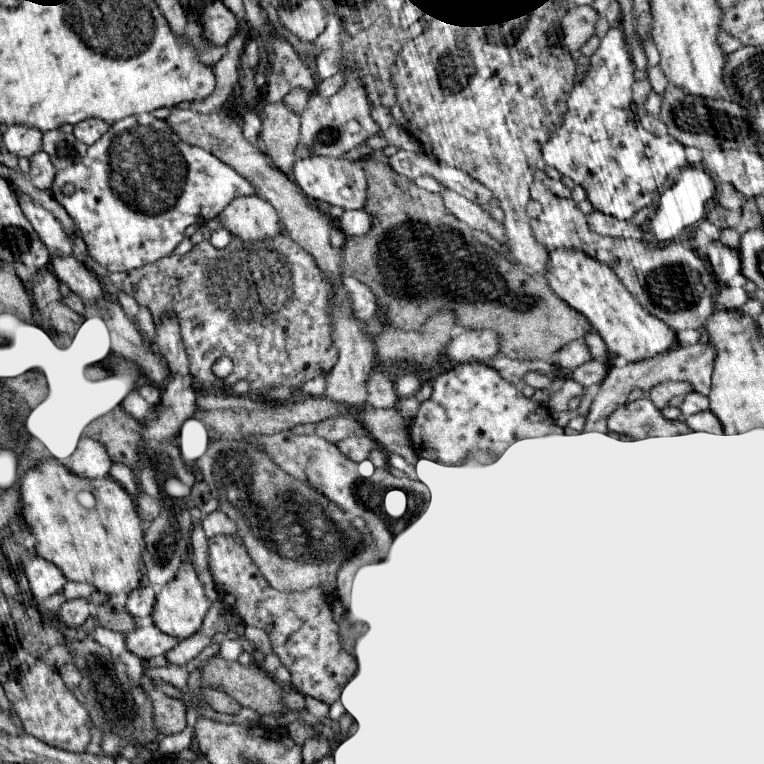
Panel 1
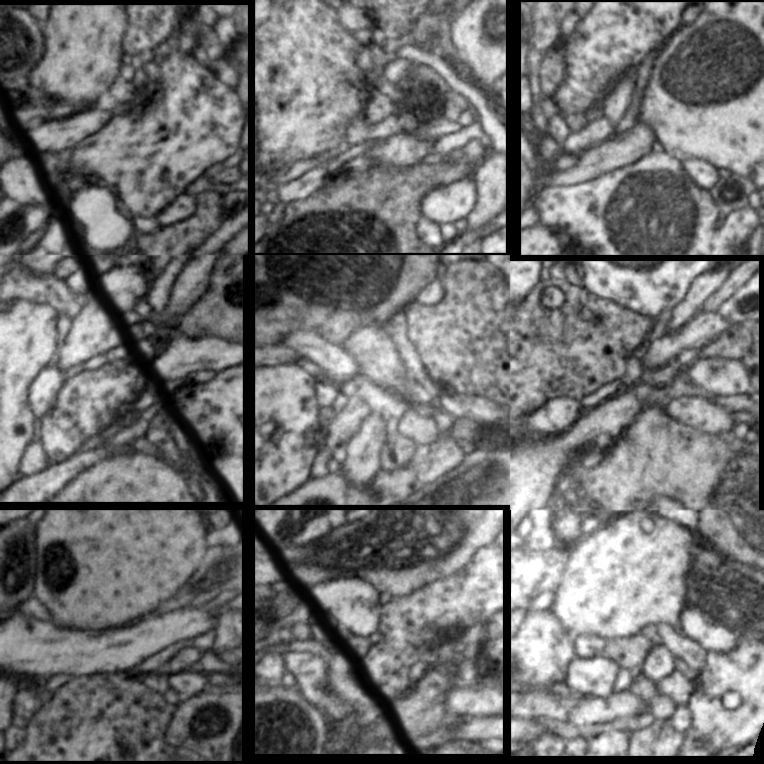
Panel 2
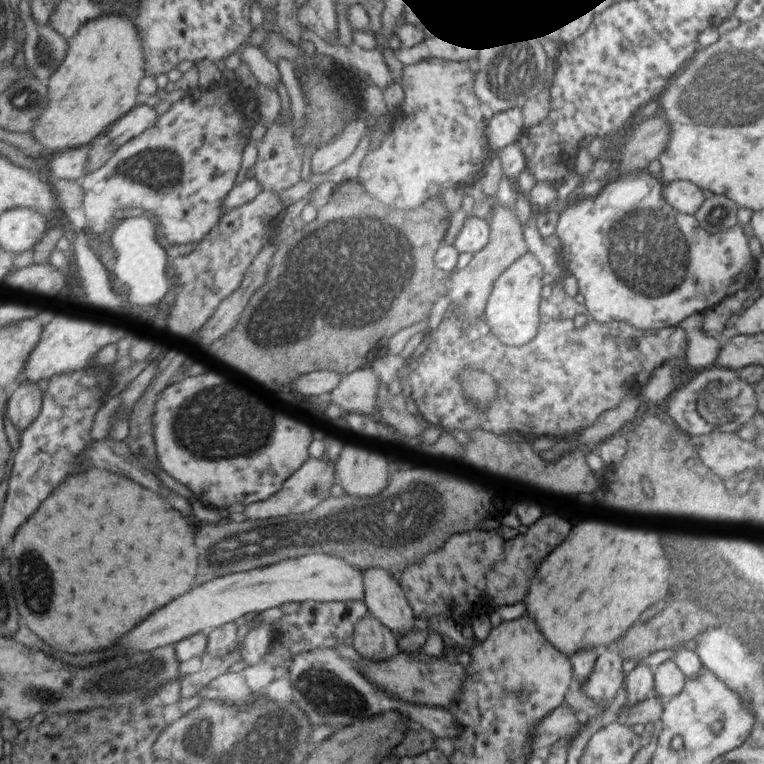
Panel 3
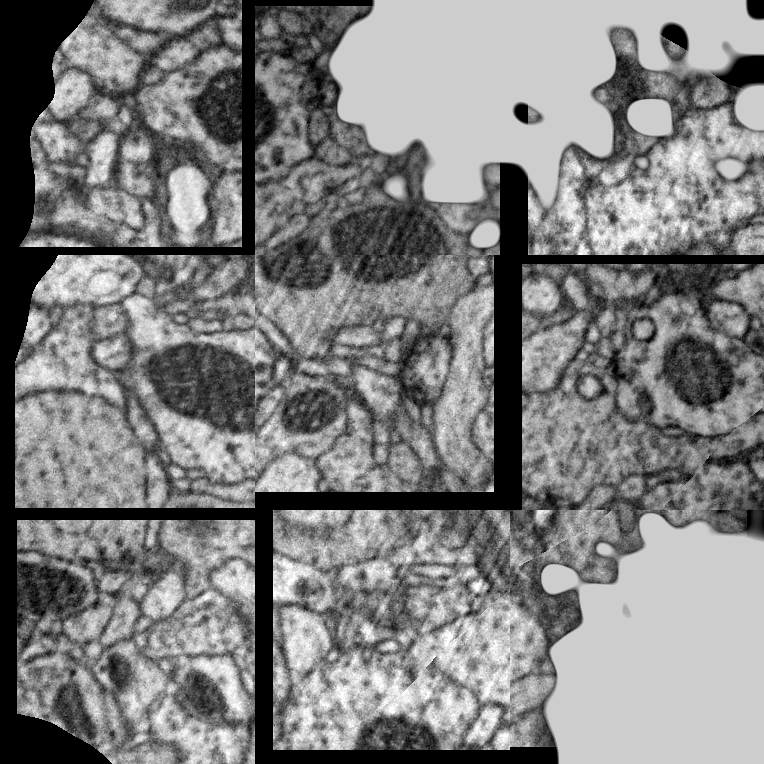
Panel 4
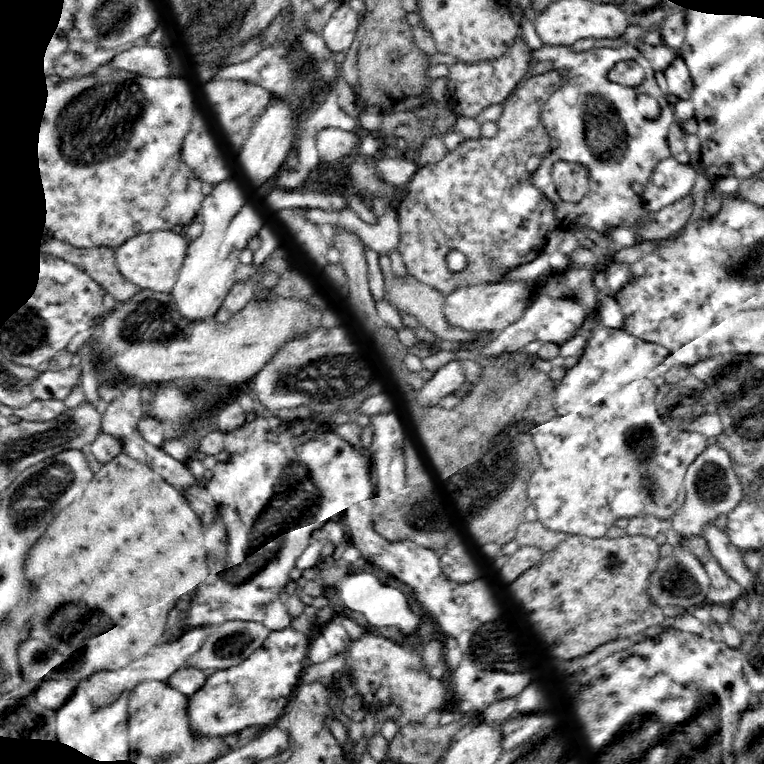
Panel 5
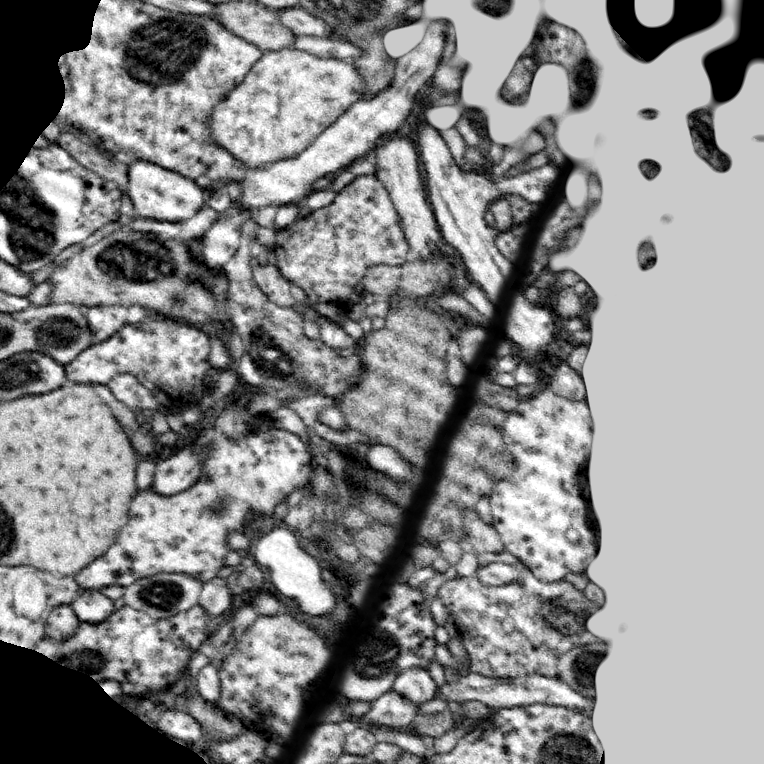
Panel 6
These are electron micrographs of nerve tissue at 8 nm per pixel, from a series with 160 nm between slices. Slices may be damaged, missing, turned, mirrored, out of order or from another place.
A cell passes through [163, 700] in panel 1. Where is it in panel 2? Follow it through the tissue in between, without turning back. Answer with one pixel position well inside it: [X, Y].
[547, 748]

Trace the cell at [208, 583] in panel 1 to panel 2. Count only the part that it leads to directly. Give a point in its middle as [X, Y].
[541, 538]

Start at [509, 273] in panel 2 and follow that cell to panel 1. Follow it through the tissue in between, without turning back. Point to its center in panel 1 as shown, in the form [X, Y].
[252, 218]

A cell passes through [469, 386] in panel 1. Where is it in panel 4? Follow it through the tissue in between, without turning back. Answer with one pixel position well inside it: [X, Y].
[223, 402]

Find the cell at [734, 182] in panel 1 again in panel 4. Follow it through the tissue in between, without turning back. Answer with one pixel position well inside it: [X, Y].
[236, 35]

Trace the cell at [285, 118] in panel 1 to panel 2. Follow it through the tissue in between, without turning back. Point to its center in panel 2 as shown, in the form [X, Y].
[495, 178]

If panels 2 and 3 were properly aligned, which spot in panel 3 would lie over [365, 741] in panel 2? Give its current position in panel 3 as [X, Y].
[361, 739]

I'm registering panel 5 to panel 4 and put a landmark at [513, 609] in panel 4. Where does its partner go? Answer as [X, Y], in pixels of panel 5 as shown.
[270, 114]

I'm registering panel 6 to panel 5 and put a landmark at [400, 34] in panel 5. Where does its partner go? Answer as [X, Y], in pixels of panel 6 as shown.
[524, 78]

